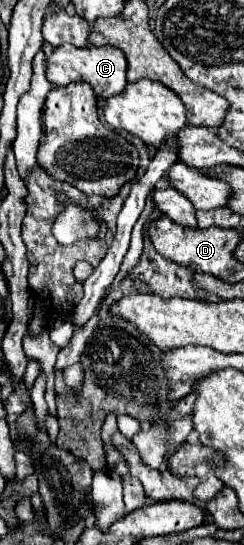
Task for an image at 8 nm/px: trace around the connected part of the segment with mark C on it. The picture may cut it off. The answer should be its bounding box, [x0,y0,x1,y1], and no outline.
[46,46,126,98]

